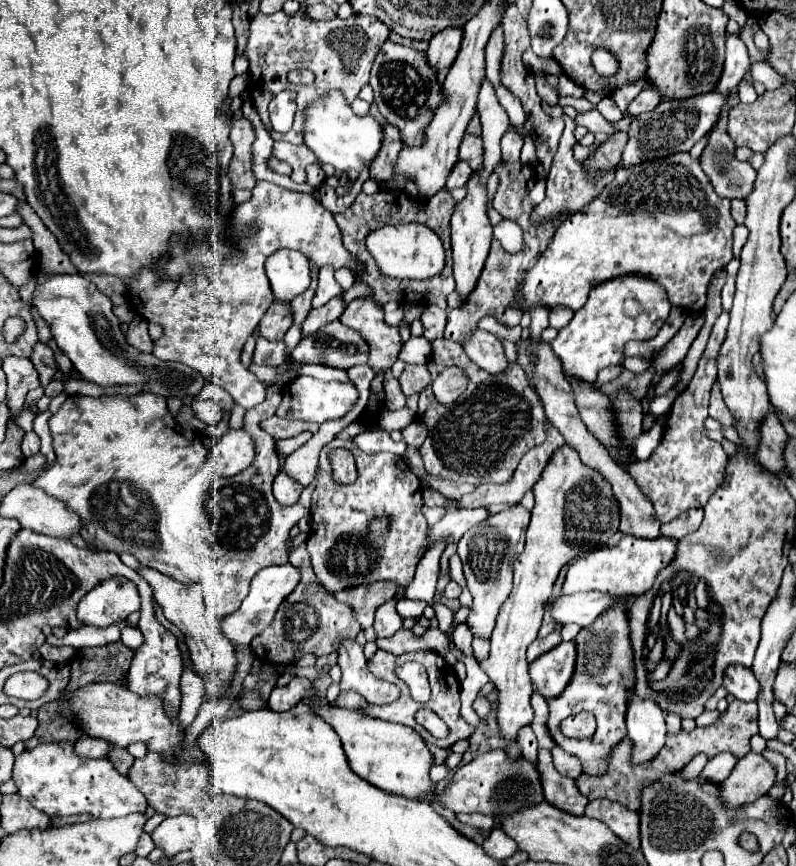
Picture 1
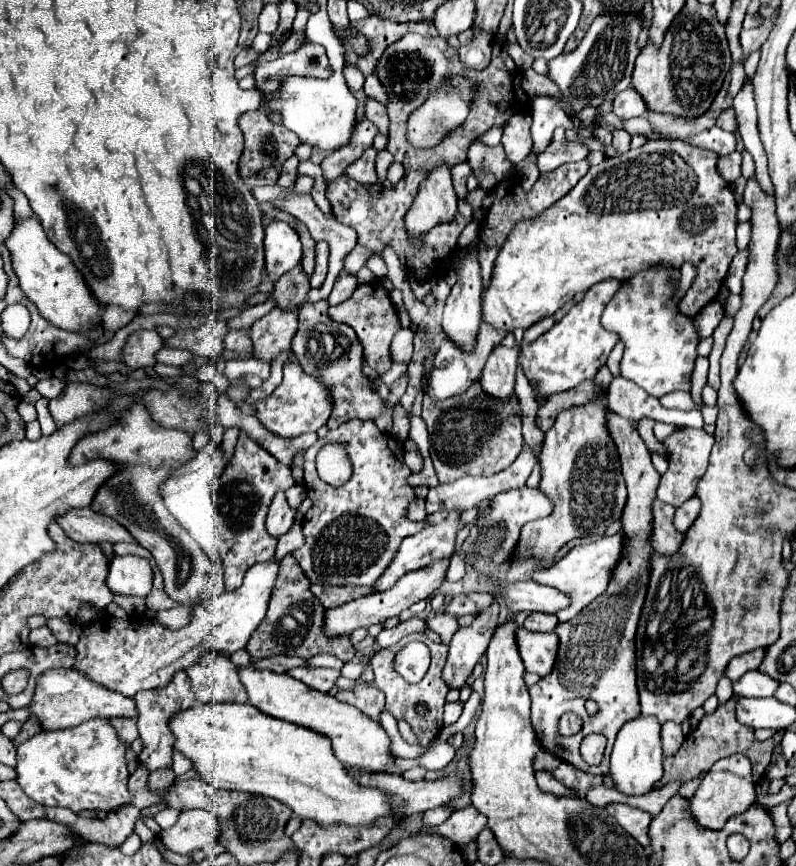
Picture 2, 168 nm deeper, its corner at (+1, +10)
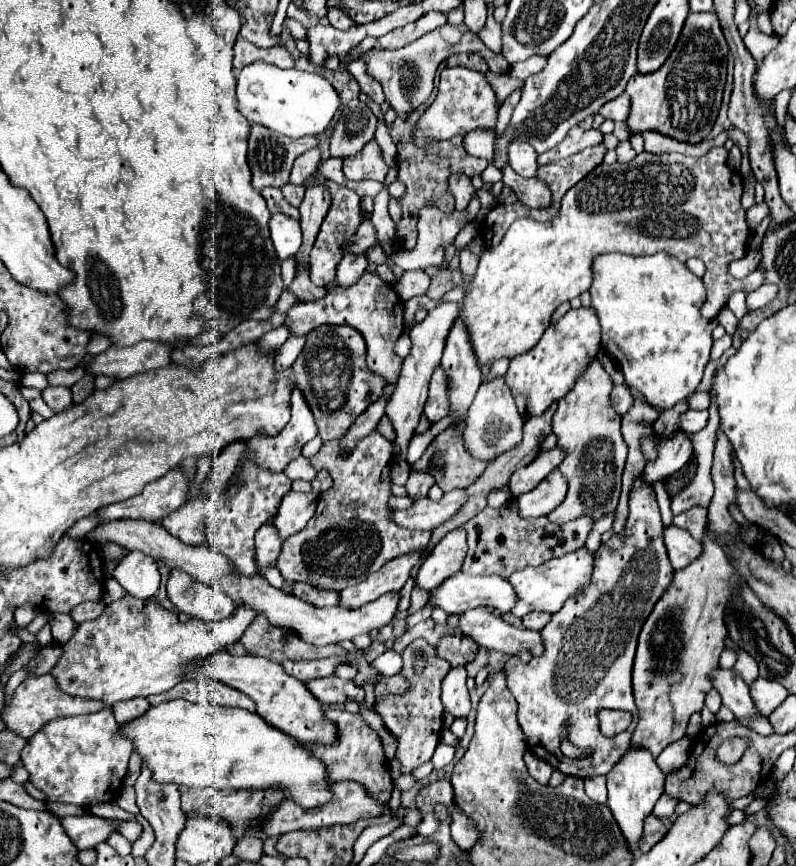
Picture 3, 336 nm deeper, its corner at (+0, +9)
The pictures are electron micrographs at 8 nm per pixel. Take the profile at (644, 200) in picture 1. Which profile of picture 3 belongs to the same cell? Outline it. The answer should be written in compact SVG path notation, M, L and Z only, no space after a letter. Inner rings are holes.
M712 148L708 154L700 158L690 158L684 154L638 154L632 162L614 162L596 166L584 182L580 180L572 186L558 210L558 216L548 222L538 222L530 216L518 218L502 238L502 242L480 256L480 264L476 270L474 280L470 282L466 296L464 296L464 322L470 330L472 346L478 356L480 366L494 362L502 356L514 358L524 350L530 350L544 330L550 324L552 312L562 304L568 302L592 286L594 280L594 258L606 252L622 252L632 256L646 256L656 252L666 252L680 262L696 256L706 264L706 302L700 308L704 318L714 318L720 308L726 306L728 296L734 290L754 290L762 286L762 276L748 276L744 280L734 280L728 276L728 264L736 258L746 254L748 244L748 224L746 224L746 210L740 204L743 193L743 177L738 172L732 172L726 166L728 150L726 148Z

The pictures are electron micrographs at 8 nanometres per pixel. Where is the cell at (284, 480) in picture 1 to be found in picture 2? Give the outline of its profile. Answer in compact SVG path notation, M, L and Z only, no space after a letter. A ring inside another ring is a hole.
M277 493L271 507L269 507L269 513L267 513L267 519L265 519L265 529L267 533L271 533L271 537L279 539L283 537L291 525L293 525L293 511L291 507L287 505L285 501L285 495L283 493Z

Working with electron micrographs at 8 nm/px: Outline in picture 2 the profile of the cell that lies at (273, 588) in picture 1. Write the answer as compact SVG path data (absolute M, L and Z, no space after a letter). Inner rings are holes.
M275 559L253 565L245 573L239 589L223 591L207 605L195 605L189 623L181 629L167 629L165 625L147 621L139 615L127 615L125 619L103 615L95 624L83 625L75 645L77 657L73 669L97 685L103 685L105 689L117 691L125 697L133 697L143 689L161 689L171 683L177 671L185 671L187 667L195 665L205 653L215 651L233 655L237 649L243 649L267 613L277 573L279 563Z

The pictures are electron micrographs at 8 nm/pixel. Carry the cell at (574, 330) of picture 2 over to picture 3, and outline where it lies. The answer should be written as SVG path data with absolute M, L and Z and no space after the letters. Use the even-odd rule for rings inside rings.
M580 306L578 310L566 312L556 324L548 326L548 330L542 334L534 348L512 358L510 368L506 372L506 382L514 394L522 418L528 420L526 416L538 416L554 400L564 398L564 394L568 394L568 390L572 390L576 380L584 374L588 364L596 360L600 348L602 338L596 310L592 306Z

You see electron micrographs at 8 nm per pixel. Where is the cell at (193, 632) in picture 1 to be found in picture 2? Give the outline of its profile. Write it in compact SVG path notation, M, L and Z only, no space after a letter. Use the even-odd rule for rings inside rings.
M209 653L187 669L191 689L203 703L247 703L247 693L241 687L237 667L227 655Z

